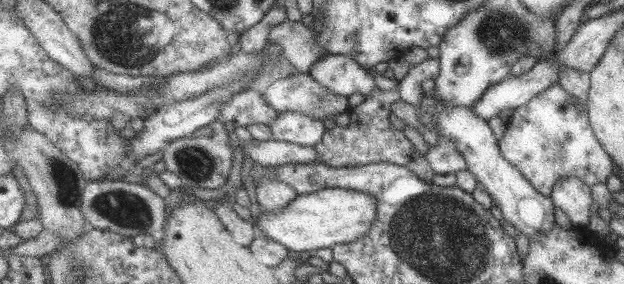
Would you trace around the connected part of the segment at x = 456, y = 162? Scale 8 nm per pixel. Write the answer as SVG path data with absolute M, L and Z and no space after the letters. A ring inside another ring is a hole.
M438 136L437 144L423 156L434 174L451 174L465 169L465 161L457 154L453 142Z

